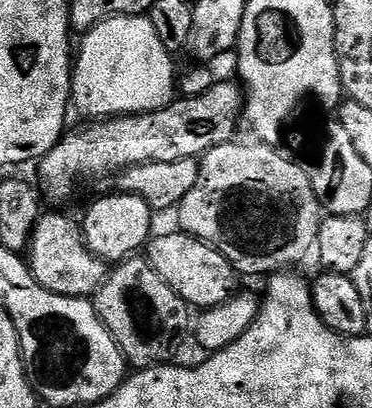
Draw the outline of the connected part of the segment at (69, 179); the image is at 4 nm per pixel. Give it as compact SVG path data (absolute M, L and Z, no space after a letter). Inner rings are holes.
M223 80L216 81L214 86L209 88L209 92L201 92L201 96L193 96L192 98L180 97L178 100L172 101L170 106L166 106L163 110L154 110L148 114L125 114L118 118L104 118L102 120L91 120L83 126L80 130L68 129L60 138L59 142L54 148L52 148L44 158L38 163L37 169L39 169L39 182L37 181L38 189L41 191L42 197L47 198L52 202L52 207L63 208L63 205L70 200L75 194L75 189L79 186L79 181L82 178L107 178L118 175L124 170L128 170L130 166L140 166L141 164L149 164L150 162L168 162L169 160L185 160L186 158L199 158L207 153L207 151L213 149L215 146L220 146L226 142L232 141L236 137L235 129L240 129L241 119L243 117L243 100L245 94L241 89L238 81L232 80L232 82L223 82Z

